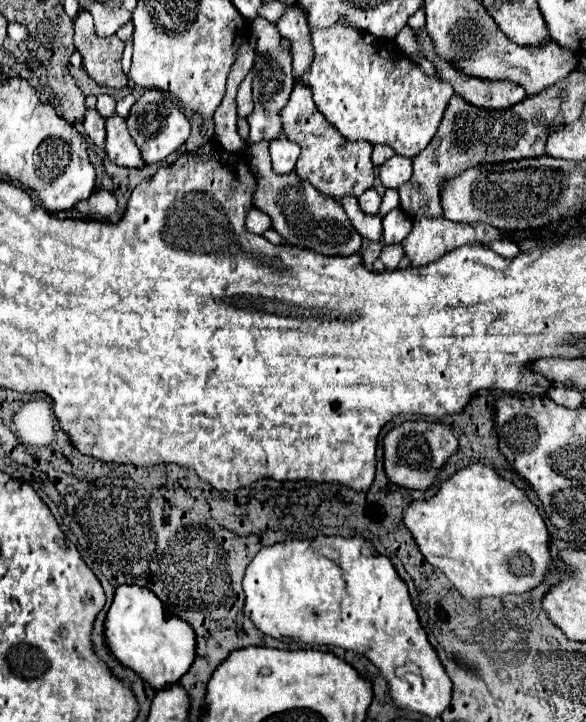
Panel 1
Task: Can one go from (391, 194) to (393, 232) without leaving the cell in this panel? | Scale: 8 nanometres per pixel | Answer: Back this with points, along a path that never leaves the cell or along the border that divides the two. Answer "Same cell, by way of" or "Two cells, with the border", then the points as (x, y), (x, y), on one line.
Two cells, with the border (382, 217), (386, 216), (388, 212), (391, 212), (392, 210), (395, 210), (396, 208), (400, 207)

